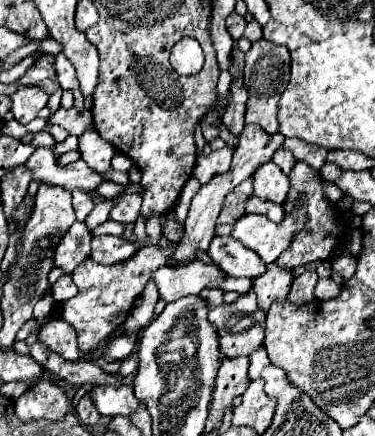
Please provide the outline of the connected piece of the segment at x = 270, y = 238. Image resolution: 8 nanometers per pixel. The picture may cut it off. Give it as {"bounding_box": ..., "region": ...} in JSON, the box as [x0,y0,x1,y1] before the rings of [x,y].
{"bounding_box":[232,197,308,263],"region":[[[302,197],[302,203],[296,205],[294,211],[286,213],[282,223],[272,223],[272,221],[260,217],[260,215],[248,215],[248,213],[246,213],[244,217],[240,217],[240,219],[236,221],[236,225],[234,225],[234,229],[232,229],[232,237],[236,237],[244,247],[254,249],[254,251],[260,255],[260,259],[262,259],[264,263],[274,263],[274,261],[284,253],[284,249],[288,249],[288,245],[292,243],[294,235],[300,233],[300,231],[306,227],[306,221],[308,221],[306,203],[304,203],[304,197]]]}

